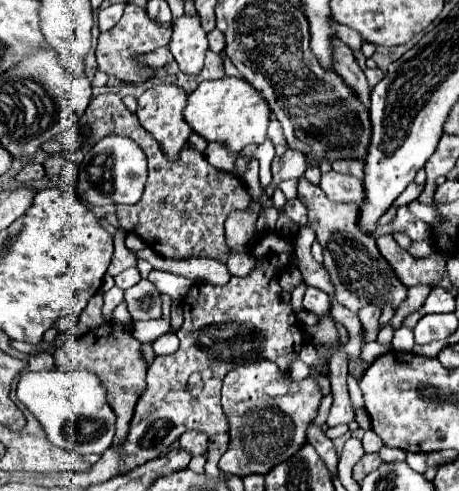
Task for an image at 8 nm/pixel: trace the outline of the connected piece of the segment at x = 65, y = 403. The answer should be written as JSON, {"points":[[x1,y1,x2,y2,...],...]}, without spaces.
{"points":[[25,371,17,385,19,401,35,415,41,423,47,439,61,449,77,455,103,453,111,447,115,437,115,413,107,403,107,391,101,379,91,371,63,373,51,371]]}

